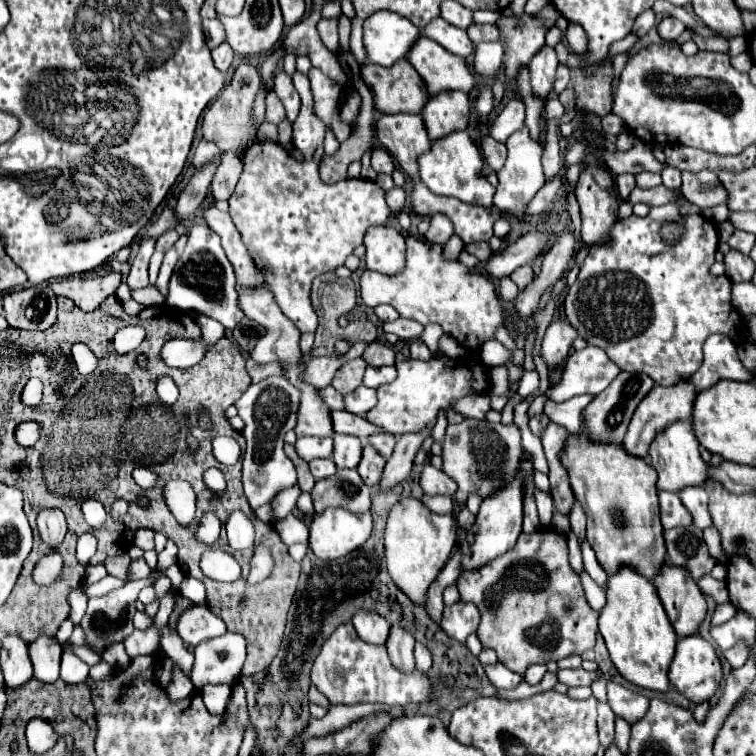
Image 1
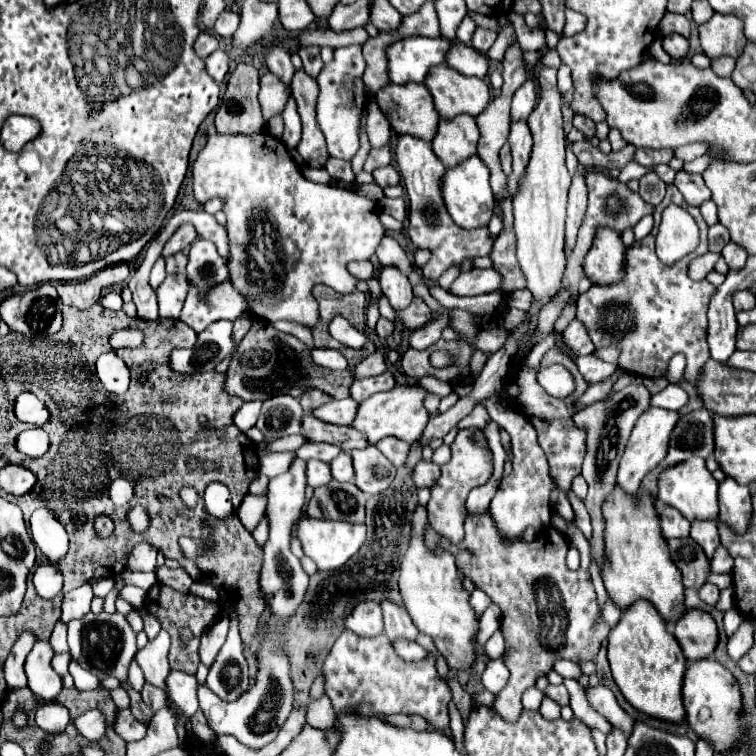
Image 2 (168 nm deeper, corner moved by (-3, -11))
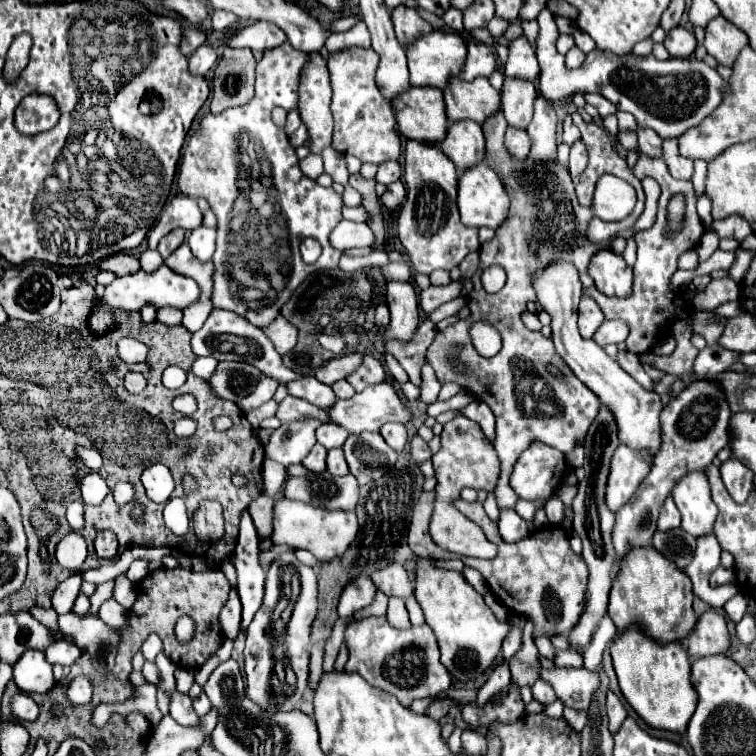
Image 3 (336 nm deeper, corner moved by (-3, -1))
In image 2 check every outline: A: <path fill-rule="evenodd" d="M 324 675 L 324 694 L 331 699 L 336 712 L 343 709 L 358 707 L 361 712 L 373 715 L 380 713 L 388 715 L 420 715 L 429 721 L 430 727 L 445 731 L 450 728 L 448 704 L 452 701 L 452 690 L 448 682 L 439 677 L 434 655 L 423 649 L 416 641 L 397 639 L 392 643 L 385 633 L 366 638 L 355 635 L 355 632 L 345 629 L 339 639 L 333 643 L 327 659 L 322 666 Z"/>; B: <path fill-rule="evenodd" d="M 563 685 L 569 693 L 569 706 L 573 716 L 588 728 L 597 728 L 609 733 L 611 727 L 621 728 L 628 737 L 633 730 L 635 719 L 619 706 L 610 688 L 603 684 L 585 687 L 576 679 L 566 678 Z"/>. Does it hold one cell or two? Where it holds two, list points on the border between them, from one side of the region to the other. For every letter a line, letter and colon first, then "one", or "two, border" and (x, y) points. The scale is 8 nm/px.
A: two, border (392, 643), (393, 650), (406, 661), (423, 659), (429, 652)
B: two, border (584, 689), (583, 693), (586, 701), (612, 726)

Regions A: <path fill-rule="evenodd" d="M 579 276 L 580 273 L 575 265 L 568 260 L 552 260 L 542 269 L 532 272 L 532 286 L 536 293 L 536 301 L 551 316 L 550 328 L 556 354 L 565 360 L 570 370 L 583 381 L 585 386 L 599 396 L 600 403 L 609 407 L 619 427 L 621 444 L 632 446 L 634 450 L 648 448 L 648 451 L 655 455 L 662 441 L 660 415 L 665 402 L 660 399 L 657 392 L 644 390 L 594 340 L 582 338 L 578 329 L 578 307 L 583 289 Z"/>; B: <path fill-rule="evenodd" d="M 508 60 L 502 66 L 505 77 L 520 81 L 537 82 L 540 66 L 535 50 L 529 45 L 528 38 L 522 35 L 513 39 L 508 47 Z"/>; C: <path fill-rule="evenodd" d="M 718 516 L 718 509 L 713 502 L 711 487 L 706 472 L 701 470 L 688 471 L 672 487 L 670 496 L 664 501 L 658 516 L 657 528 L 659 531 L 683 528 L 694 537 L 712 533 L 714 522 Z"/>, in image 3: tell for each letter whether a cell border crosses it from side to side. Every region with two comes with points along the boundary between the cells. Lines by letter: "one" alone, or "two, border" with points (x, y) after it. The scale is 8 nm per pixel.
A: one
B: one
C: two, border (670, 494), (679, 512), (681, 526)

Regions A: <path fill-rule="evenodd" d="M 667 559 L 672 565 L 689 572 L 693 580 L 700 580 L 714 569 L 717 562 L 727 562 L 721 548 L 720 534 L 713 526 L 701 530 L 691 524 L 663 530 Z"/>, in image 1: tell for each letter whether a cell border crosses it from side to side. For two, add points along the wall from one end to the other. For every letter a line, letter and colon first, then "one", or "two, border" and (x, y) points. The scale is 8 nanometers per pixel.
A: two, border (703, 530), (703, 541), (717, 561)

